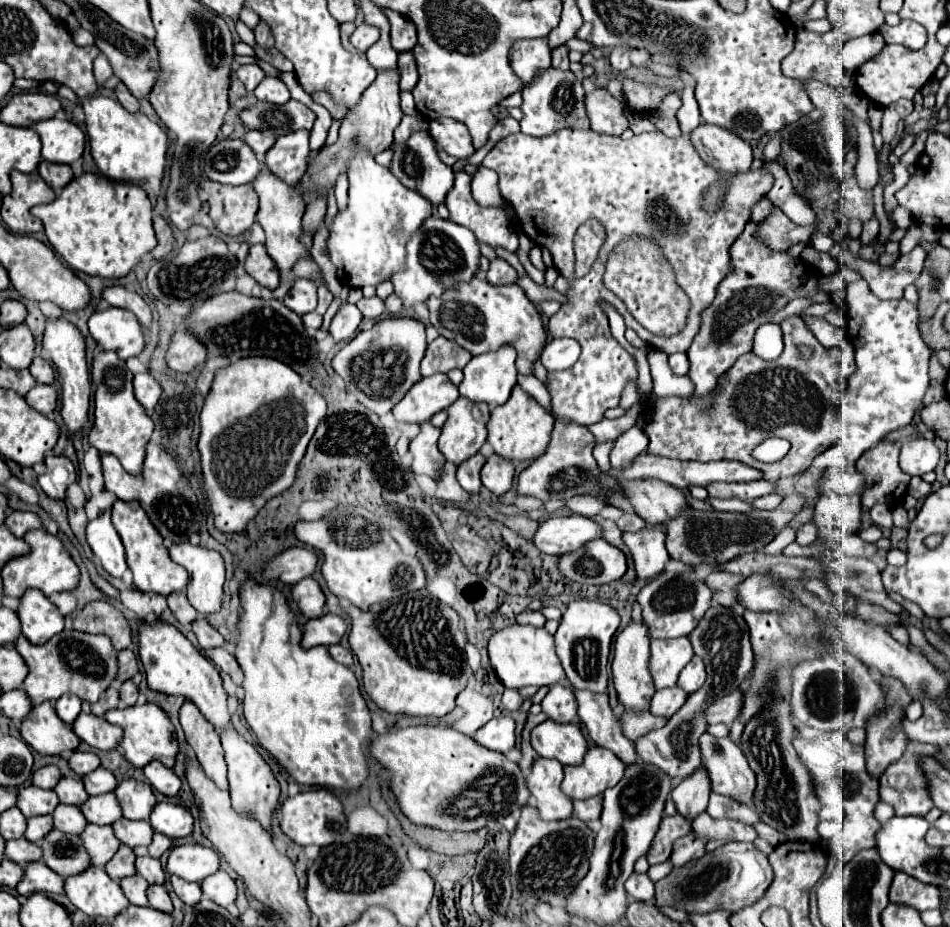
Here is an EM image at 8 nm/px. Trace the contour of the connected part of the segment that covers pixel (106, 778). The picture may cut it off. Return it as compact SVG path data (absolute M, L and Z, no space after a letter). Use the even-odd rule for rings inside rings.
M99 767L99 769L95 769L95 771L87 773L87 775L83 775L81 781L83 781L85 791L87 791L89 795L109 793L109 791L113 791L113 787L117 785L117 779L113 777L113 773L107 771L107 769L103 769L103 767Z

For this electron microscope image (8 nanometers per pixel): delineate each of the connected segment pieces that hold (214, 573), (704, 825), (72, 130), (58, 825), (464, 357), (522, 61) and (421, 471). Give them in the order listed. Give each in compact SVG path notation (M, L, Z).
M189 541L171 545L169 555L175 563L183 565L189 571L189 585L187 585L189 603L201 615L219 611L225 583L223 557L217 551L205 549L201 545L191 545Z
M701 813L693 819L693 833L707 841L727 839L727 841L755 841L757 833L751 825L745 825L735 819L713 819L707 813Z
M43 119L33 125L41 137L41 156L51 163L73 163L83 155L85 133L71 121Z
M59 803L55 807L53 821L55 821L55 829L65 831L65 833L73 833L73 835L79 835L87 825L87 819L83 817L79 807L67 807L63 803Z
M437 337L427 347L427 353L421 363L421 373L427 377L433 373L447 373L455 367L463 369L469 363L469 359L471 359L469 351L465 351L463 347L445 337Z
M517 39L509 49L509 63L523 87L527 87L539 71L551 67L551 49L545 39Z
M425 423L421 427L421 433L409 443L409 451L413 455L413 473L415 475L429 475L431 479L441 477L441 469L445 465L445 457L437 449L439 429L431 423Z

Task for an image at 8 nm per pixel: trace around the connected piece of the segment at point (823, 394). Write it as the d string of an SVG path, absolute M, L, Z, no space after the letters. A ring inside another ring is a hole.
M789 317L785 321L781 321L781 329L783 329L783 341L785 341L785 349L781 353L779 359L775 361L763 361L753 353L745 353L741 359L737 359L737 363L725 373L725 377L721 377L717 395L713 395L713 399L709 403L701 403L697 401L695 395L691 395L689 399L657 399L653 409L639 417L637 425L643 427L643 431L649 437L649 453L657 453L663 457L671 457L671 459L681 459L681 461L741 461L749 467L755 467L763 473L765 481L779 481L783 477L791 477L791 475L799 475L803 473L817 455L821 455L827 447L831 447L839 433L837 433L837 405L827 397L827 393L837 393L839 391L839 367L837 367L837 353L839 349L825 349L815 335L805 327L801 317ZM799 345L809 345L813 349L813 357L809 361L803 361L797 353ZM767 437L783 437L791 443L791 451L777 463L773 465L765 465L759 463L751 457L751 451L757 443L761 443Z

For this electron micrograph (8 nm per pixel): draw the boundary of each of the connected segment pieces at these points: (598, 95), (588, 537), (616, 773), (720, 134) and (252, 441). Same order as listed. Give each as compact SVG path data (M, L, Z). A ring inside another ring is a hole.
M597 89L587 95L587 115L591 119L591 129L599 135L621 135L627 129L627 119L623 117L623 107L609 91Z
M565 515L543 521L533 537L533 543L537 545L539 551L561 557L601 537L603 529L593 519L583 515Z
M591 747L581 765L567 765L561 789L571 799L589 799L621 781L625 765L607 749Z
M703 123L697 129L693 129L691 143L701 155L701 159L719 171L739 173L749 171L751 167L751 145L723 127Z
M269 357L241 359L215 373L211 391L205 397L199 417L201 433L197 447L201 455L205 497L211 507L215 527L221 533L243 531L269 499L281 495L285 489L293 485L297 467L325 413L327 403L323 395L281 361Z

